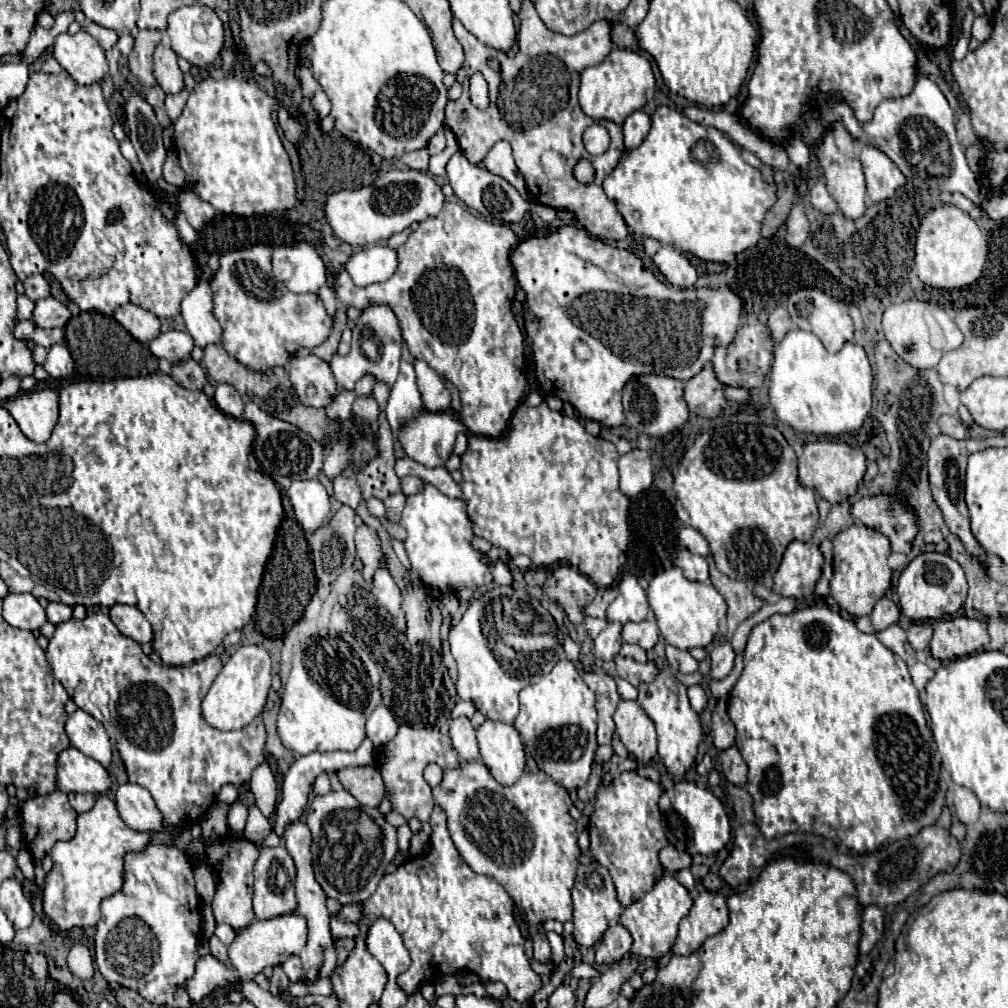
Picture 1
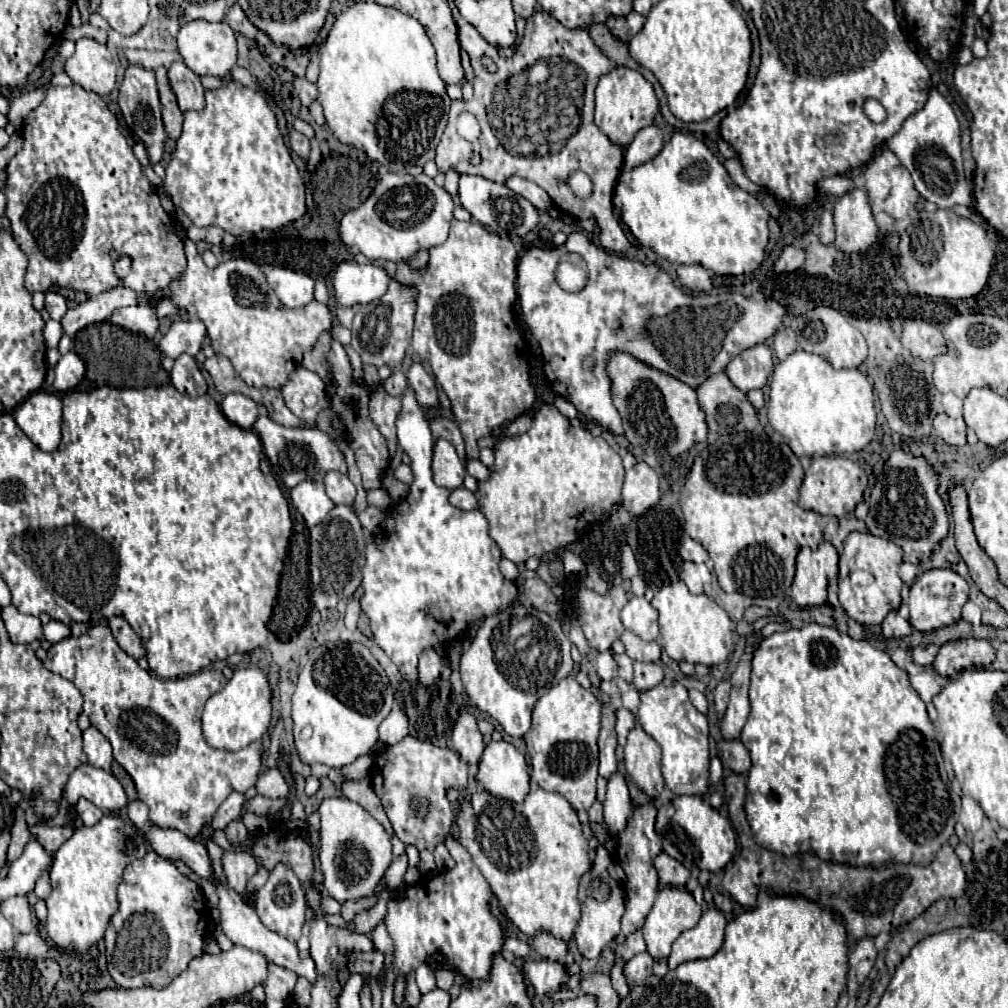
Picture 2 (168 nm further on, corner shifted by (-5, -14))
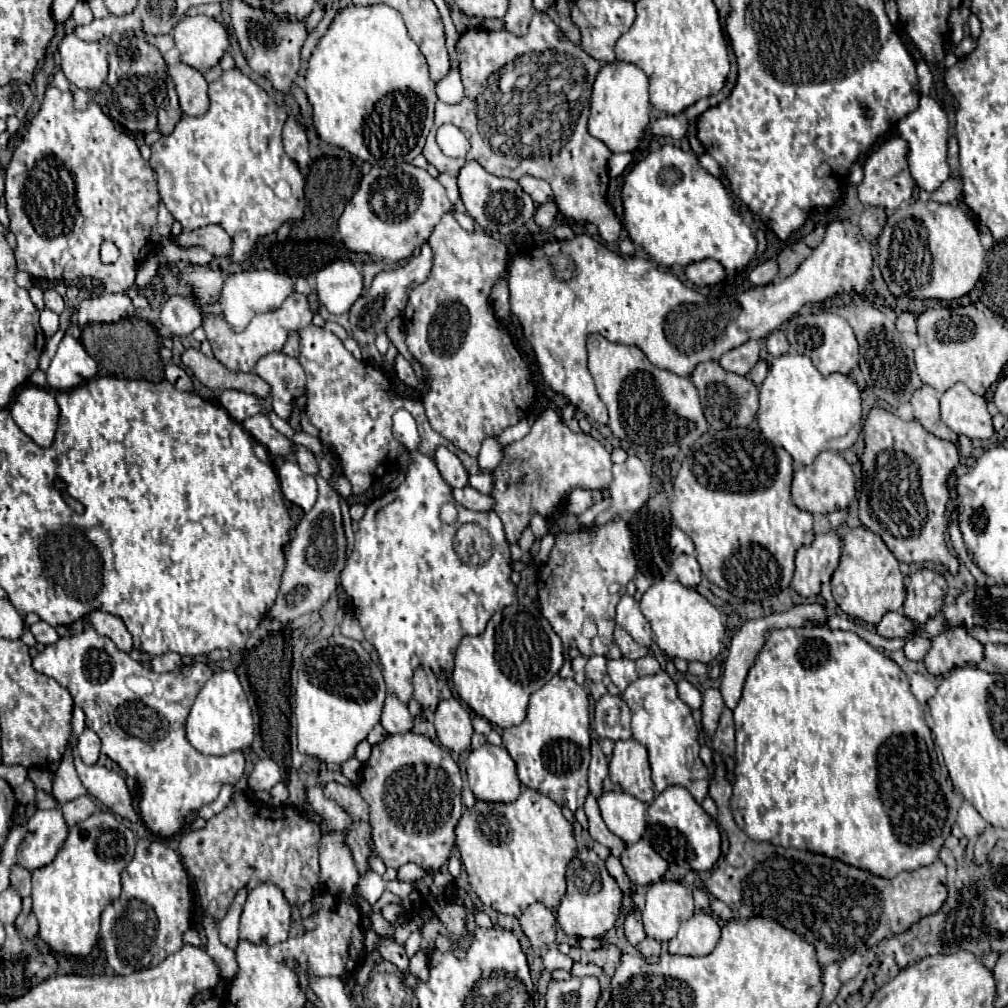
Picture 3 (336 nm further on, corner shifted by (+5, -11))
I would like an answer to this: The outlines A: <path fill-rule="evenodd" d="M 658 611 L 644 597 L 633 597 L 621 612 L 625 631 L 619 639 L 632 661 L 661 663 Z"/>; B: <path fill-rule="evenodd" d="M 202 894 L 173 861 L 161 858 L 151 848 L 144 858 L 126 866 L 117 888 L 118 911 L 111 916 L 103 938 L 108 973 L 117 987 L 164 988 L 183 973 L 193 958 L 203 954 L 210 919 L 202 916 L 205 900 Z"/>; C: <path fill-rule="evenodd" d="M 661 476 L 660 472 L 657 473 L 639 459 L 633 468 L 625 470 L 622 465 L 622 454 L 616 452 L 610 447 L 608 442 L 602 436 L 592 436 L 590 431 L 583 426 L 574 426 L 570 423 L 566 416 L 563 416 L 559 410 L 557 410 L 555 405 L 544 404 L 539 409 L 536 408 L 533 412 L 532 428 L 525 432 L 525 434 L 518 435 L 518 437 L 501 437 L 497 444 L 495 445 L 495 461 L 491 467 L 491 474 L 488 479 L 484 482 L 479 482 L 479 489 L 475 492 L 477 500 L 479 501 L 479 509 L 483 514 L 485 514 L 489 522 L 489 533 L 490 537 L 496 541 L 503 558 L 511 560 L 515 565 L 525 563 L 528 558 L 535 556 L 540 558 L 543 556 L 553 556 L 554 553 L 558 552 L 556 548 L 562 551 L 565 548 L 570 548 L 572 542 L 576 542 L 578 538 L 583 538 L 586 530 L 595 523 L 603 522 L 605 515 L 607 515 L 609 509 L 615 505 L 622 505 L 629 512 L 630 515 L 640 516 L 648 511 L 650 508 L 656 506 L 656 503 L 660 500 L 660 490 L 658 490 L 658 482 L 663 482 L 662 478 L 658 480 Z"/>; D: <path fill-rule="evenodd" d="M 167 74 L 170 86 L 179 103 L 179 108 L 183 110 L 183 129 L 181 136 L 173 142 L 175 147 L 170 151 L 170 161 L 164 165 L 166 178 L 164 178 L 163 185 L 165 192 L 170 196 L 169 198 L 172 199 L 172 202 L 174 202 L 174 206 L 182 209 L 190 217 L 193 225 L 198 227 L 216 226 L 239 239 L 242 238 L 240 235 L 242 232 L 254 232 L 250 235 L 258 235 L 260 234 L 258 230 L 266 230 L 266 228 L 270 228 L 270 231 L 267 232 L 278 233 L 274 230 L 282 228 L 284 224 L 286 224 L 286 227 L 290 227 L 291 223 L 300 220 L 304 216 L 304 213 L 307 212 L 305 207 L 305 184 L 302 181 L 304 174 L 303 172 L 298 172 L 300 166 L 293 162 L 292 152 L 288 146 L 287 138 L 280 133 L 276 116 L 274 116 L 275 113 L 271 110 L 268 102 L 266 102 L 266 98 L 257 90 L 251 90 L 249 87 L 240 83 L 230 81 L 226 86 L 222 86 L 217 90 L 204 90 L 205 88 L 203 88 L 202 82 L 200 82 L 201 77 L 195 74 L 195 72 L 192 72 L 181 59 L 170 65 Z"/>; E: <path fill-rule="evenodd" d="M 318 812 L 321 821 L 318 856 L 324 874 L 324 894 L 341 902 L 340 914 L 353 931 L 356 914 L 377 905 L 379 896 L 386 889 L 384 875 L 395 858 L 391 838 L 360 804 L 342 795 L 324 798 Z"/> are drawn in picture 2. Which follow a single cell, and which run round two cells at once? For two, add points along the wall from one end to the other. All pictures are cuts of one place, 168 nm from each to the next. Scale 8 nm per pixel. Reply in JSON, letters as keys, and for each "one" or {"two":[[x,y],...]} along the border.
{"A":{"two":[[625,630],[630,629],[643,639],[659,641]]},"B":"one","C":{"two":[[625,470],[620,493],[621,504]]},"D":{"two":[[206,90],[204,93],[204,106],[201,109],[183,111]]},"E":{"two":[[383,874],[374,892],[369,896],[341,903]]}}

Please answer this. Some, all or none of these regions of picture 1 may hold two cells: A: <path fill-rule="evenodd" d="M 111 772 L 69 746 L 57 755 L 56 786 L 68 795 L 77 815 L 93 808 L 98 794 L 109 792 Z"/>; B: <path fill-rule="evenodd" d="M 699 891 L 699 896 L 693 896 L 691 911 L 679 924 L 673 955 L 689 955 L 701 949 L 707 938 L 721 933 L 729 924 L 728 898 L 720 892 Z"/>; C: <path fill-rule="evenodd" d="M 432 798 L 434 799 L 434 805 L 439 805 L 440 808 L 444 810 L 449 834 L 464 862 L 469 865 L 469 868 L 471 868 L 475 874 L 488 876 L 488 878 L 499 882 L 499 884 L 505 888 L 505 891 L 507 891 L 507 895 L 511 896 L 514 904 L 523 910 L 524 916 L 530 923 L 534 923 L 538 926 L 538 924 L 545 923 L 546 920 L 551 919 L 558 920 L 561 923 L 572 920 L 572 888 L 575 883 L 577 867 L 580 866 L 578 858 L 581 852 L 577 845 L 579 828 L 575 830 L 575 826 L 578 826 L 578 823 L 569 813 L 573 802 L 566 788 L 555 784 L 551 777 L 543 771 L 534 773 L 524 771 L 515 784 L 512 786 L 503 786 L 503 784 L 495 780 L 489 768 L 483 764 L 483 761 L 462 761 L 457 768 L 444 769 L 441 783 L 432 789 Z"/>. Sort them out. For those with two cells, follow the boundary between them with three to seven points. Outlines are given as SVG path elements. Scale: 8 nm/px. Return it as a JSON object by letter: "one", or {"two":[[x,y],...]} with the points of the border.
{"A":{"two":[[67,794],[70,792],[93,792],[96,795]]},"B":"one","C":"one"}

